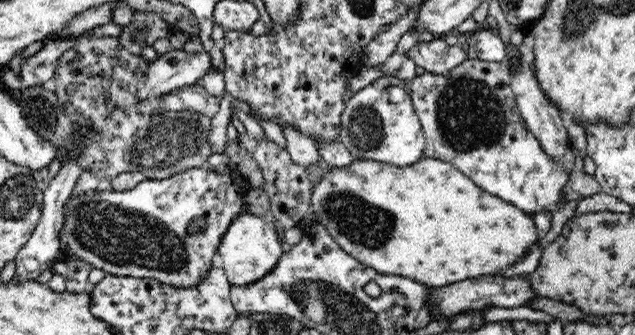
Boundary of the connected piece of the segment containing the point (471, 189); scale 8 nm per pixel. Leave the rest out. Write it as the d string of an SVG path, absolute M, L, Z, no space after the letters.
M423 156L419 162L399 168L393 164L385 162L372 162L369 159L355 158L351 166L347 168L331 168L329 172L323 174L321 182L314 184L310 194L310 210L315 214L315 223L319 223L326 228L326 231L337 241L337 245L346 253L356 258L365 266L374 268L379 273L393 274L410 278L415 282L420 282L425 286L447 286L454 282L462 281L466 278L475 278L477 274L500 274L500 270L508 268L519 260L525 262L529 258L537 258L539 250L539 240L541 232L535 227L530 214L524 210L513 206L510 202L502 201L501 198L489 194L477 184L473 183L465 174L461 173L449 162L442 162L441 159Z

